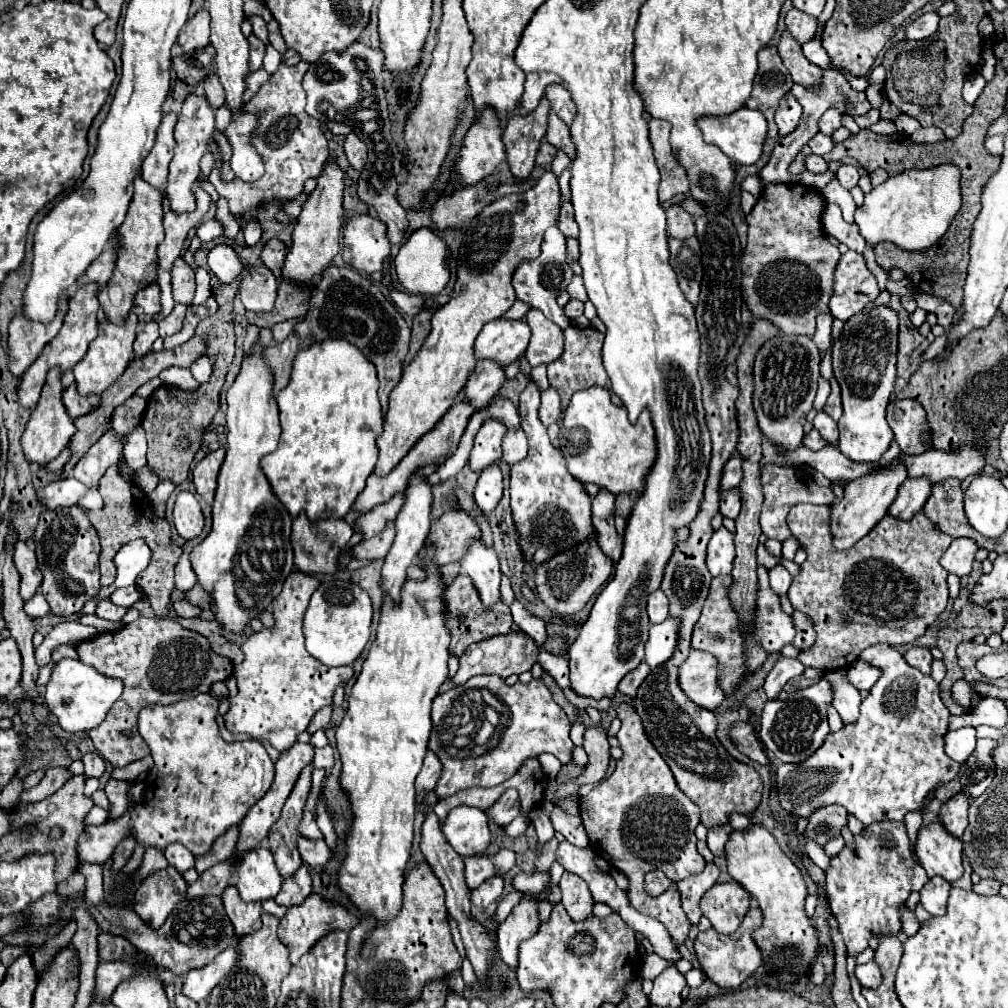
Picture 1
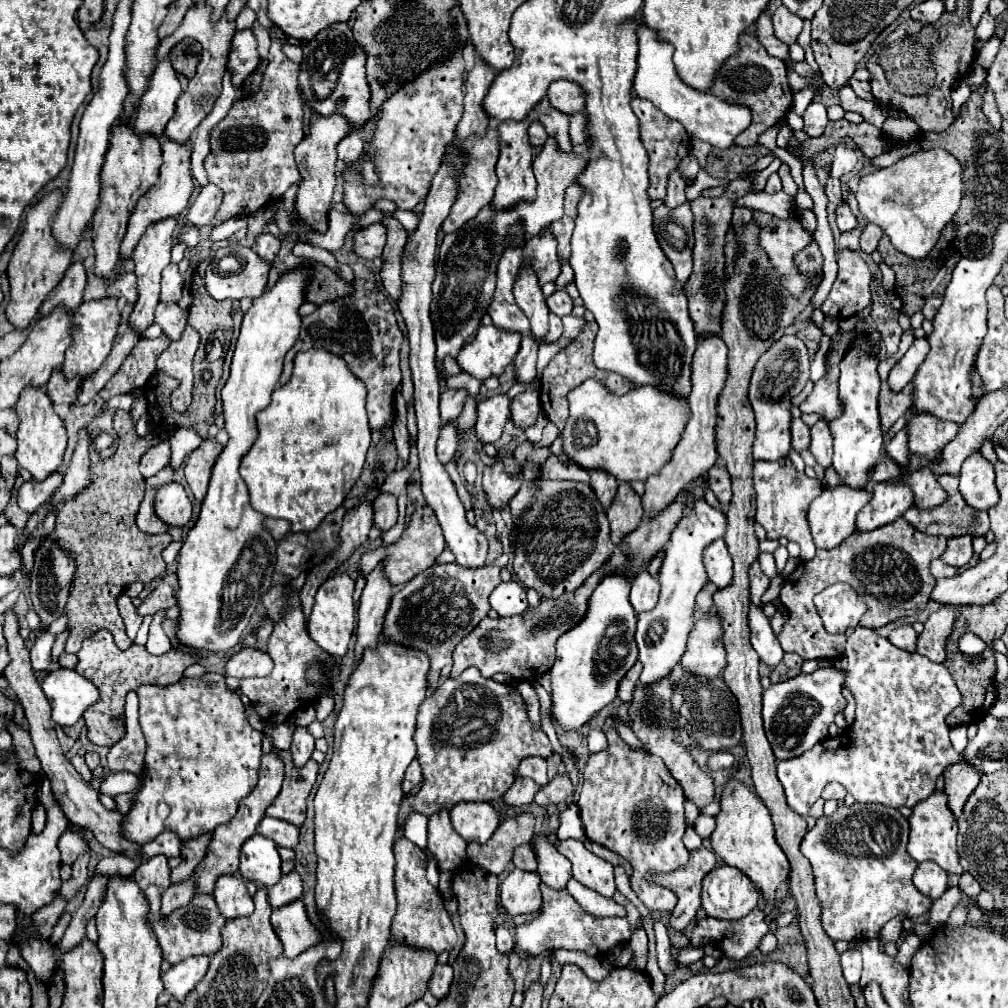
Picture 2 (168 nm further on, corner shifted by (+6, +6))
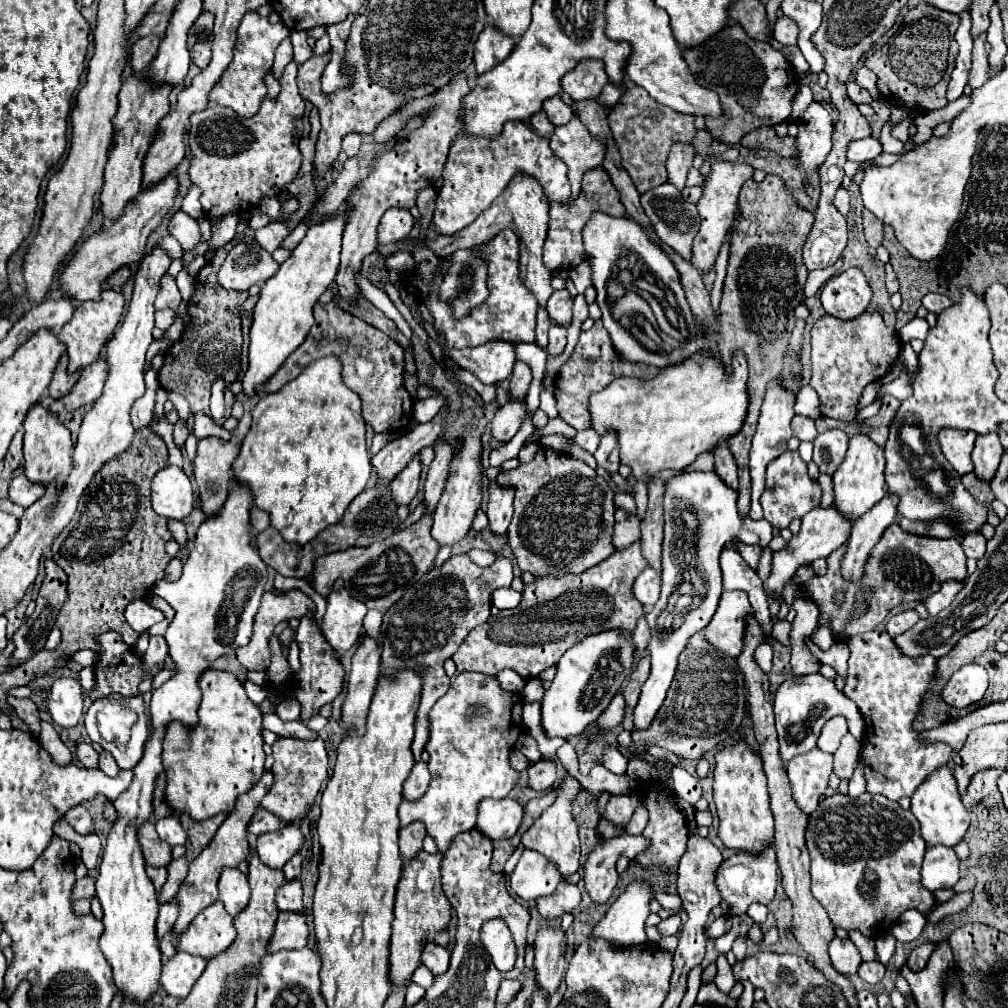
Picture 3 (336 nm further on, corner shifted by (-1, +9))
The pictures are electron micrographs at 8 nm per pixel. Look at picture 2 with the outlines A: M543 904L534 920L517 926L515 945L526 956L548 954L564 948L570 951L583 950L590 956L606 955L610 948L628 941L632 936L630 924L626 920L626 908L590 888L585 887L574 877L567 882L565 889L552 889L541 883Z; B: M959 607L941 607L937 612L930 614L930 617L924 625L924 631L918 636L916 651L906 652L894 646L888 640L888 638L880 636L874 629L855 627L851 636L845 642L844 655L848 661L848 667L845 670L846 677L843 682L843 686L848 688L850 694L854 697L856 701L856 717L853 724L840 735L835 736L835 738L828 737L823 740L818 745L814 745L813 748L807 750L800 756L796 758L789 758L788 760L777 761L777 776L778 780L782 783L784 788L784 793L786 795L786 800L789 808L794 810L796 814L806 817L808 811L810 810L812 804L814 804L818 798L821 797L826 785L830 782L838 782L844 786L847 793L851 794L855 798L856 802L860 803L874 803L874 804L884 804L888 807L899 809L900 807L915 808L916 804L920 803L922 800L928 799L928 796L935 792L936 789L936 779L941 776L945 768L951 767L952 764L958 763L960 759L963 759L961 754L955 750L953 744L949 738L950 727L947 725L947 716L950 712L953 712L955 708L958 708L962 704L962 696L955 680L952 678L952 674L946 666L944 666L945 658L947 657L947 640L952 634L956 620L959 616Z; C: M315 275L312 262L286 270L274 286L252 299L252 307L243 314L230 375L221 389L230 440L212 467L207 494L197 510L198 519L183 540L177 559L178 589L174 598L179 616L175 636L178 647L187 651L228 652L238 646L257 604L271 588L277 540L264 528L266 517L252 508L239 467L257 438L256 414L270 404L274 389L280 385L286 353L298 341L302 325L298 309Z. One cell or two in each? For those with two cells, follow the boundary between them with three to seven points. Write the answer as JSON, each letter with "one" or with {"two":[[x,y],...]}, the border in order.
{"A":{"two":[[564,889],[585,911],[591,914],[596,916],[625,917]]},"B":{"two":[[915,652],[928,657],[932,661],[942,663]]},"C":"one"}

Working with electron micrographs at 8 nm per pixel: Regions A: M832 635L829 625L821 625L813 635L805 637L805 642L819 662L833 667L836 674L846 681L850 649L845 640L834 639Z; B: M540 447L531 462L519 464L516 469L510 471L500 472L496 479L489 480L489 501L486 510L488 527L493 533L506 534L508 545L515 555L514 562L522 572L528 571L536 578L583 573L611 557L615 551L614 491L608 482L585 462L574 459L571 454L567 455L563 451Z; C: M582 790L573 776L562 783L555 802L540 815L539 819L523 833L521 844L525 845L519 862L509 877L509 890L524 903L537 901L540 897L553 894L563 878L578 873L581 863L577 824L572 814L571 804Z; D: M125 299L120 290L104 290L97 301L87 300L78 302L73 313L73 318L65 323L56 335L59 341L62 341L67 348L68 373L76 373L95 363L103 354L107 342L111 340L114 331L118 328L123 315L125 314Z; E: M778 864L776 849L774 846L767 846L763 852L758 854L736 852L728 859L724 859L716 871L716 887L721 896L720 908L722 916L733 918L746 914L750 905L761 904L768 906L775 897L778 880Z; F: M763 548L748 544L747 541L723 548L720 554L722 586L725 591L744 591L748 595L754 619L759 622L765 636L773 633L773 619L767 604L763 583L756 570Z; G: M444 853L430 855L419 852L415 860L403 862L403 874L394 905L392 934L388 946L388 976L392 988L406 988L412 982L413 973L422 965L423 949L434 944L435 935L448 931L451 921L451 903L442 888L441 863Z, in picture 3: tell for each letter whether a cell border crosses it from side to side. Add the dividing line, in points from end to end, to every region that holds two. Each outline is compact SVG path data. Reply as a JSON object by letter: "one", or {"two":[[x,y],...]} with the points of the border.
{"A":{"two":[[810,636],[809,638],[822,650],[826,650],[836,639]]},"B":{"two":[[497,478],[500,484],[510,484],[515,491],[512,517],[506,533]]},"C":{"two":[[526,848],[540,852],[555,866],[555,869],[562,878]]},"D":"one","E":"one","F":{"two":[[736,546],[742,558],[755,570]]},"G":"one"}

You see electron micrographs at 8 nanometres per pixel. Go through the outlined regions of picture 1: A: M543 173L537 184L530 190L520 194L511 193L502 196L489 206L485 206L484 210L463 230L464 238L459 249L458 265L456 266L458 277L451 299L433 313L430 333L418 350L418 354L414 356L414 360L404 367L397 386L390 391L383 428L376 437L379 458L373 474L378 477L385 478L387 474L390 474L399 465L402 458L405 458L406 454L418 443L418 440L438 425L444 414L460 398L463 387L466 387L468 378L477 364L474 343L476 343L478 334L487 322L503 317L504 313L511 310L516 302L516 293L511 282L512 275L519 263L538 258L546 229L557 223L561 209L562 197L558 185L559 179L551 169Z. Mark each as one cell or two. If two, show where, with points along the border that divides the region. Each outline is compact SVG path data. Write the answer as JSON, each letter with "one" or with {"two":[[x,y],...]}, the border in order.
{"A":"one"}

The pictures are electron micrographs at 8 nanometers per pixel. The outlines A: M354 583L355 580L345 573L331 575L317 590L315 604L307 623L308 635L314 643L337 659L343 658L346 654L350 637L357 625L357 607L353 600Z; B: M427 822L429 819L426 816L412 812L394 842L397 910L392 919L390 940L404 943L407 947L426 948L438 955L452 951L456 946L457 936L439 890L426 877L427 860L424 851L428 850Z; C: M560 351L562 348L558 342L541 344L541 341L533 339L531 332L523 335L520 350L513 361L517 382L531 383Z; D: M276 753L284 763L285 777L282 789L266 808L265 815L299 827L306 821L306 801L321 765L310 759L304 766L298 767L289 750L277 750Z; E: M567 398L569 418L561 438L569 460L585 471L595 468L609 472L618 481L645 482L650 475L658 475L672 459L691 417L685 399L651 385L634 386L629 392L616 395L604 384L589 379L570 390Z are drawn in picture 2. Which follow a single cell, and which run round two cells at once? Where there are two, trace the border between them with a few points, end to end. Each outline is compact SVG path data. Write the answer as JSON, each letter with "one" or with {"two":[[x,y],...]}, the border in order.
{"A":"one","B":{"two":[[400,833],[413,841],[423,851]]},"C":{"two":[[541,344],[538,347],[536,359],[536,372],[538,374]]},"D":"one","E":"one"}

